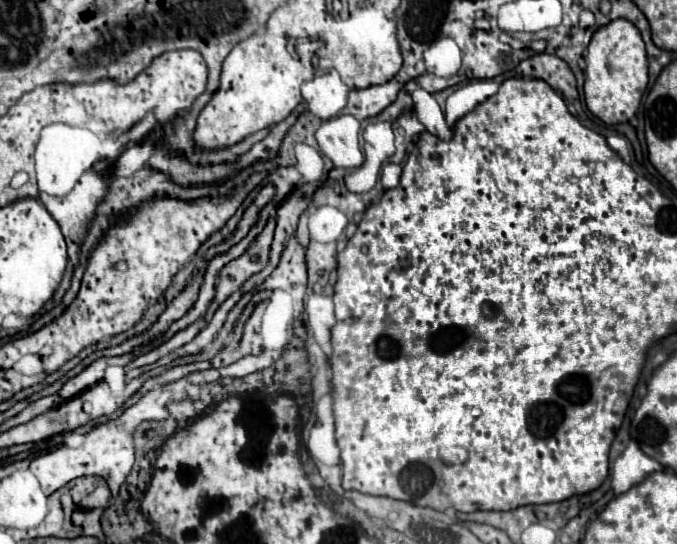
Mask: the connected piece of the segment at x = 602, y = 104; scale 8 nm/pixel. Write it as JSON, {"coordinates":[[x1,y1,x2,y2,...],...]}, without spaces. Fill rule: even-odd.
{"coordinates":[[612,20,610,24,598,28,588,46,586,64,584,98,588,110,604,124,628,122,636,114,648,88,646,48,638,28,634,28,628,20]]}

